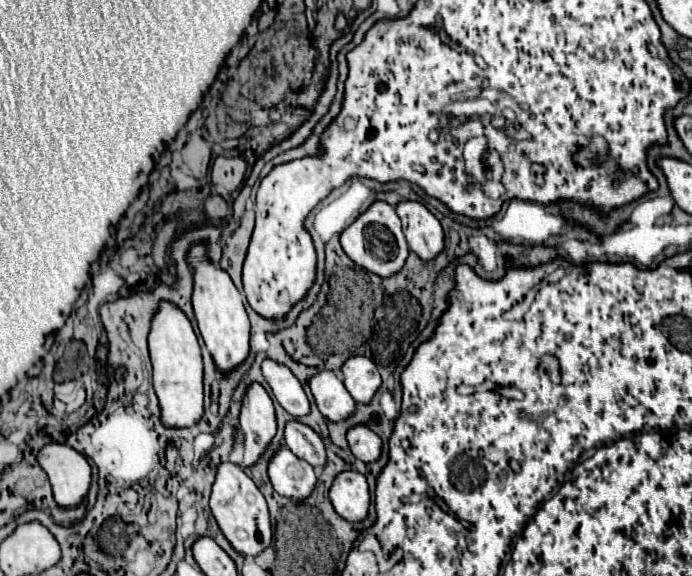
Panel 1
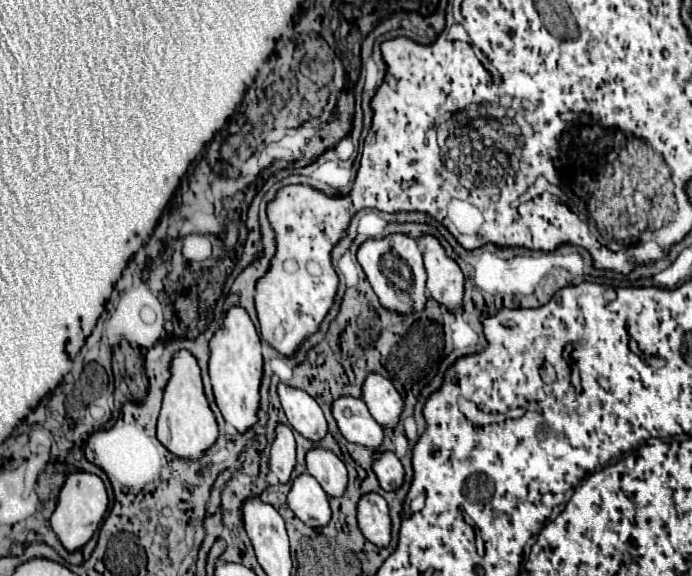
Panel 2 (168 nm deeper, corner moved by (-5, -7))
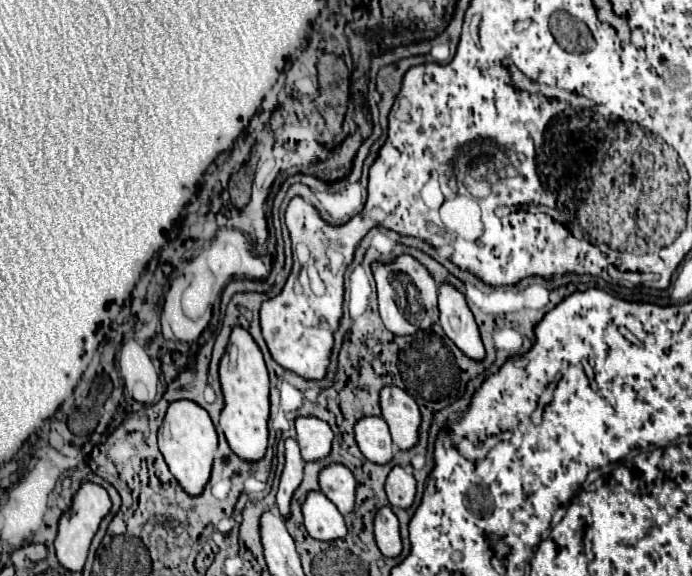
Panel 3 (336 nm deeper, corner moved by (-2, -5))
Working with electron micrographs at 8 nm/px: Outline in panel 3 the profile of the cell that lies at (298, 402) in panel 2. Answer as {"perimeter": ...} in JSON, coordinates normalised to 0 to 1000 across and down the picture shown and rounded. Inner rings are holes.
{"perimeter":[[[429,726],[426,743],[435,774],[435,795],[441,802],[458,802],[475,792],[481,750],[473,733],[458,726]]]}

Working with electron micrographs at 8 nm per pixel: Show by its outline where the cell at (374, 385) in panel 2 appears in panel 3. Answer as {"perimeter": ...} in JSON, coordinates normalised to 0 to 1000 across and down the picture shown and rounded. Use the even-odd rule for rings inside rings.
{"perimeter":[[[559,670],[551,677],[553,729],[565,743],[568,767],[579,781],[594,781],[605,767],[608,715],[603,698],[579,674]]]}

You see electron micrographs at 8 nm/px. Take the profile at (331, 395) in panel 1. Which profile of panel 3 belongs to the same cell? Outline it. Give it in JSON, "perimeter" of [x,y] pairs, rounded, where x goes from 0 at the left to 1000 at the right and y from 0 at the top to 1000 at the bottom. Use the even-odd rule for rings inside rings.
{"perimeter":[[[525,726],[513,736],[513,760],[525,792],[539,806],[559,806],[568,799],[568,767],[562,740],[553,726]]]}

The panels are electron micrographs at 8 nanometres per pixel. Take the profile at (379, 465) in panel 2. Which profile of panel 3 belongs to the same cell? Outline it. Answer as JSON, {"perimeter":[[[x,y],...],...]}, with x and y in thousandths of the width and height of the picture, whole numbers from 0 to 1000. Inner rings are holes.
{"perimeter":[[[571,809],[559,826],[556,854],[559,854],[559,865],[562,865],[565,878],[588,885],[588,882],[594,882],[594,875],[600,868],[603,837],[600,837],[594,819],[588,819],[579,809]]]}

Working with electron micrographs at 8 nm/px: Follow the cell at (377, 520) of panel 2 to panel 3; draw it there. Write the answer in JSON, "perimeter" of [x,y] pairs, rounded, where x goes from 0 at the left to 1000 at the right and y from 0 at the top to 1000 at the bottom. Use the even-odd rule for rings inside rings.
{"perimeter":[[[551,882],[542,899],[542,938],[553,965],[571,969],[579,962],[582,944],[577,931],[577,903],[565,882]]]}

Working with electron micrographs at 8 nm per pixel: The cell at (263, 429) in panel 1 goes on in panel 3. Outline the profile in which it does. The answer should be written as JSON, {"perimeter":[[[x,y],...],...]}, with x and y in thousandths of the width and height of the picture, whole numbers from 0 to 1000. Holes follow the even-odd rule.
{"perimeter":[[[418,760],[412,767],[412,813],[406,823],[406,840],[400,851],[400,892],[415,903],[421,896],[421,865],[426,858],[426,851],[432,847],[435,833],[438,833],[438,809],[441,802],[432,792],[432,774],[423,760]]]}

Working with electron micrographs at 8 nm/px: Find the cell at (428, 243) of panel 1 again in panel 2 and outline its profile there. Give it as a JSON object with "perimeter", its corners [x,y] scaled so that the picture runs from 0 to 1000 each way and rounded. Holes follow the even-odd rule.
{"perimeter":[[[610,406],[604,420],[613,427],[613,462],[616,462],[616,500],[621,514],[639,528],[645,528],[653,542],[662,542],[668,524],[671,476],[659,451],[653,451],[636,417],[624,406]]]}

